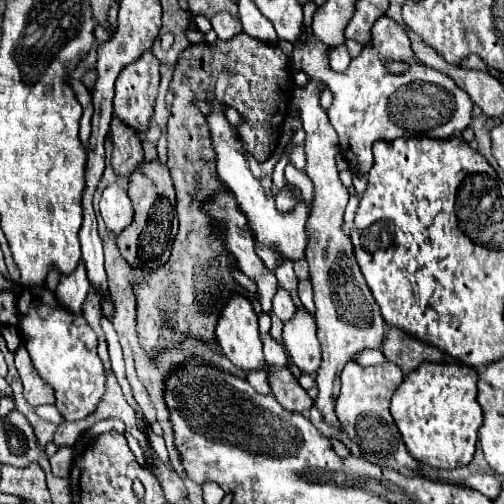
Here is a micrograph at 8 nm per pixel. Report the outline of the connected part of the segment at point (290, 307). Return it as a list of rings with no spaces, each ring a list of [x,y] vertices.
[[[279,288],[279,292],[273,298],[273,314],[283,322],[287,322],[295,314],[295,304],[291,302],[291,296],[285,288]]]

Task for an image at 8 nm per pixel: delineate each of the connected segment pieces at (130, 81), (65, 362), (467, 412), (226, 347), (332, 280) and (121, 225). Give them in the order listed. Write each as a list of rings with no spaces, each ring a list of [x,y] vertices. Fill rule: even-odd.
[[[145,52],[133,64],[127,64],[115,82],[115,104],[113,104],[115,116],[119,116],[125,124],[129,124],[135,130],[147,130],[155,106],[157,88],[159,88],[159,60],[151,52]]]
[[[21,288],[17,294],[19,332],[39,376],[55,388],[55,406],[65,420],[95,412],[105,394],[105,370],[97,356],[97,334],[81,314],[65,310],[49,288]]]
[[[421,364],[415,372],[407,374],[403,384],[395,390],[391,398],[391,416],[401,432],[401,438],[409,454],[433,468],[461,468],[467,466],[475,456],[477,430],[483,424],[481,406],[477,402],[477,372],[467,366],[457,364]]]
[[[233,296],[221,310],[217,340],[223,354],[243,372],[263,370],[263,342],[257,330],[257,314],[245,296]]]
[[[309,80],[305,88],[295,88],[293,106],[299,110],[299,118],[307,132],[305,136],[305,156],[307,166],[305,174],[313,182],[313,204],[309,212],[309,220],[305,224],[307,232],[307,248],[305,260],[309,262],[309,278],[313,284],[313,300],[315,300],[315,320],[317,320],[317,336],[323,350],[323,362],[317,370],[317,388],[319,396],[315,398],[315,406],[321,410],[325,420],[337,426],[335,416],[335,398],[339,392],[339,374],[347,364],[349,356],[365,350],[365,348],[381,348],[385,340],[385,320],[377,308],[377,302],[359,270],[355,260],[351,238],[343,230],[343,212],[349,200],[349,192],[339,180],[339,170],[335,164],[335,156],[339,152],[337,132],[329,124],[325,110],[319,106],[319,84]]]
[[[111,184],[109,188],[103,190],[99,208],[101,208],[101,218],[105,226],[115,234],[125,230],[133,220],[131,200],[127,196],[127,190],[119,184]]]

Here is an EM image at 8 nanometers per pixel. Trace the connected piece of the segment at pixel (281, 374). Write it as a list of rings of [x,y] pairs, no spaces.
[[[267,365],[266,373],[270,388],[273,390],[273,396],[277,398],[277,402],[285,410],[303,412],[303,410],[309,410],[313,406],[313,400],[307,396],[307,392],[301,388],[301,384],[287,370],[287,367],[269,368]]]

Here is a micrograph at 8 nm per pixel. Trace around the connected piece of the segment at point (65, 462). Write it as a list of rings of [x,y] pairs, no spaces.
[[[61,446],[51,458],[51,472],[59,478],[69,478],[69,468],[71,468],[71,454],[73,454],[73,448],[69,446]]]

